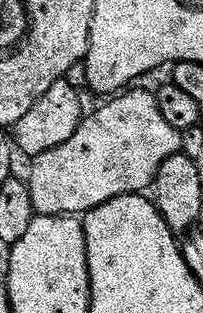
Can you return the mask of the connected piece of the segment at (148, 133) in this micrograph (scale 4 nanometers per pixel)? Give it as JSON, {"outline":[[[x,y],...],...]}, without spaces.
{"outline":[[[132,88],[112,96],[95,114],[84,116],[77,127],[73,139],[65,139],[57,147],[38,154],[31,165],[31,181],[29,188],[32,195],[32,207],[39,215],[75,215],[88,212],[106,201],[124,197],[126,193],[142,194],[155,184],[155,177],[160,167],[173,154],[183,147],[183,133],[169,123],[165,123],[165,115],[161,115],[159,98],[147,89]]]}

